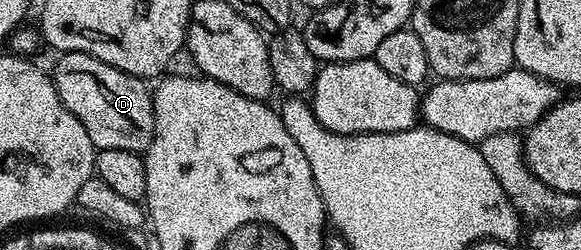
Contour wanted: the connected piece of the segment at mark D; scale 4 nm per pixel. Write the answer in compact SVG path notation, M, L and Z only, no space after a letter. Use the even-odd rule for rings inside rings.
M64 52L57 58L54 81L60 102L84 125L93 146L100 150L147 150L154 137L149 87L89 54Z

